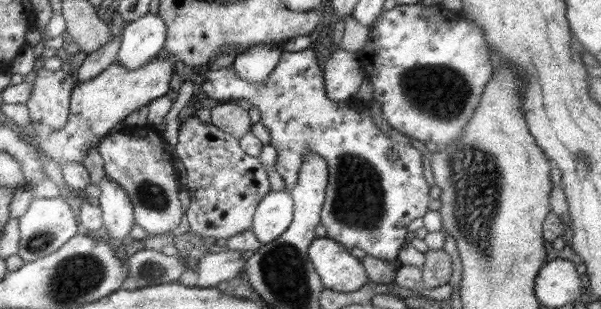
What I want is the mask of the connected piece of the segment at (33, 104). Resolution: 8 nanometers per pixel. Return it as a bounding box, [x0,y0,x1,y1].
[25,68,72,129]

